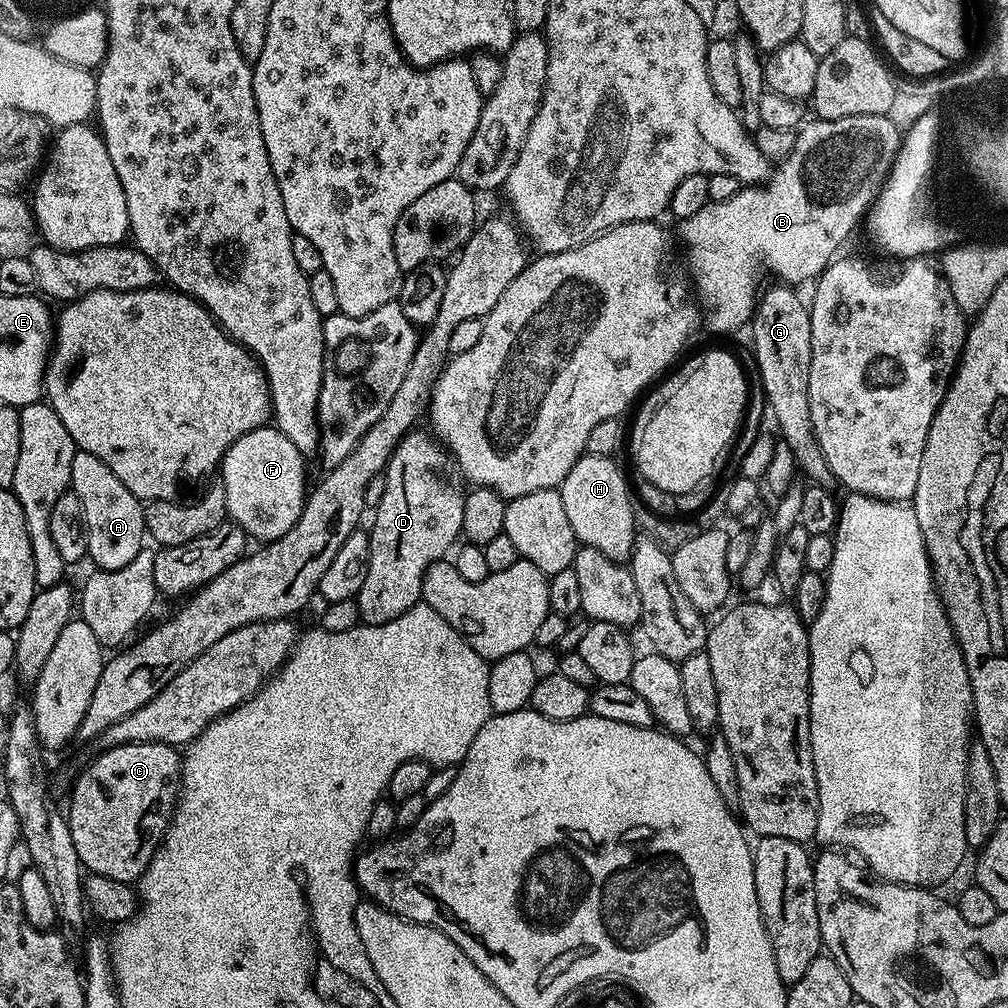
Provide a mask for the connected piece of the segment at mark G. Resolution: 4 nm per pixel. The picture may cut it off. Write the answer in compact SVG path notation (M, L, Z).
M779 286L772 288L765 295L761 295L756 311L750 326L754 336L754 350L756 352L756 370L762 374L765 399L768 403L769 411L774 414L778 424L777 429L781 437L785 440L792 438L806 438L804 434L808 432L810 422L809 408L809 368L812 361L812 324L811 313L807 305L793 293L791 287Z

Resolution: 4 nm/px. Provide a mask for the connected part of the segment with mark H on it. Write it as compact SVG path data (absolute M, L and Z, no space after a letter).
M585 454L574 462L570 474L558 485L558 491L577 541L610 560L624 562L636 547L638 529L632 513L634 496L628 493L628 480L616 462L611 456Z

